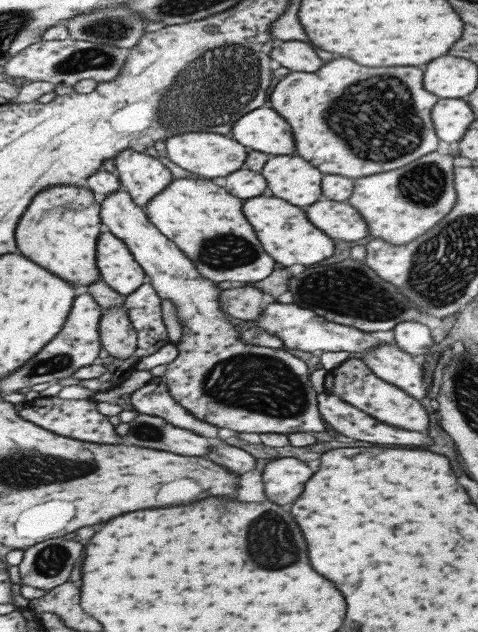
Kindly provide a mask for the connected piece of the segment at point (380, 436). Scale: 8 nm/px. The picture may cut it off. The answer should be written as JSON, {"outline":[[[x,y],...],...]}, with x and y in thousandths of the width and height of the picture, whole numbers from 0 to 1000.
{"outline":[[[682,617],[667,625],[665,636],[669,636],[669,649],[682,671],[695,674],[697,680],[707,680],[707,687],[762,696],[762,699],[782,699],[782,703],[816,703],[816,706],[900,706],[904,703],[904,696],[887,684],[858,684],[858,680],[824,677]]]}

